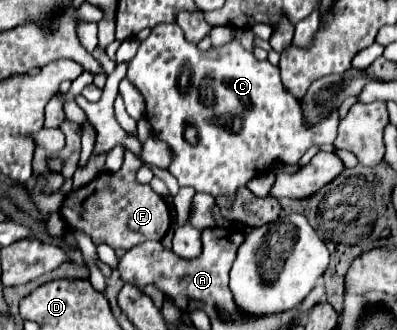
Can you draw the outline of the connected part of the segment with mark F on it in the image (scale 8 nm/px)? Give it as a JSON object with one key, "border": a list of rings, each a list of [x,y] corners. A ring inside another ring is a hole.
{"border":[[[124,149],[124,163],[118,171],[102,171],[88,185],[72,191],[60,209],[62,219],[74,231],[82,231],[96,245],[104,243],[112,249],[132,249],[144,241],[160,241],[172,225],[170,207],[164,203],[164,197],[152,191],[150,185],[140,185],[136,181],[136,171],[142,167],[140,159]]]}

